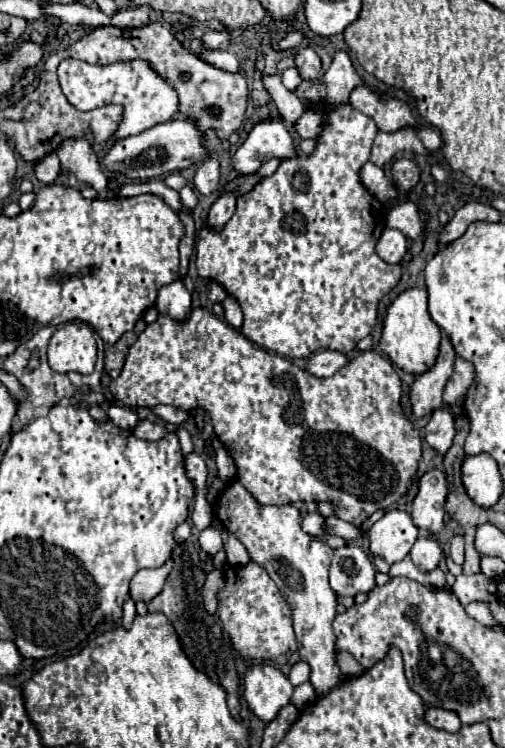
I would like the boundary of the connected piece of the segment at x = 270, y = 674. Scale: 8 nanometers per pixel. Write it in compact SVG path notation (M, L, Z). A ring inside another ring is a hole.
M260 664L244 672L244 698L250 710L264 722L270 722L282 706L290 702L294 686L276 666Z

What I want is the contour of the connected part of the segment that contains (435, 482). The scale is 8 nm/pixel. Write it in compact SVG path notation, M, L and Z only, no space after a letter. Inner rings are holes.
M432 468L418 480L418 492L412 500L412 520L424 534L438 534L444 526L444 502L448 486L442 470Z

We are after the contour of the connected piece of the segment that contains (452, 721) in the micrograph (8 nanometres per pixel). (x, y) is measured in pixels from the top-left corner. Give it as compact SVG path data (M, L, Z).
M428 708L426 712L426 722L434 728L442 728L446 732L458 732L462 722L456 716L456 712L448 712L444 708Z

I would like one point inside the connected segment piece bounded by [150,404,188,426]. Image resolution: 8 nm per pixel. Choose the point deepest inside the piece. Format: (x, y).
(170, 414)

